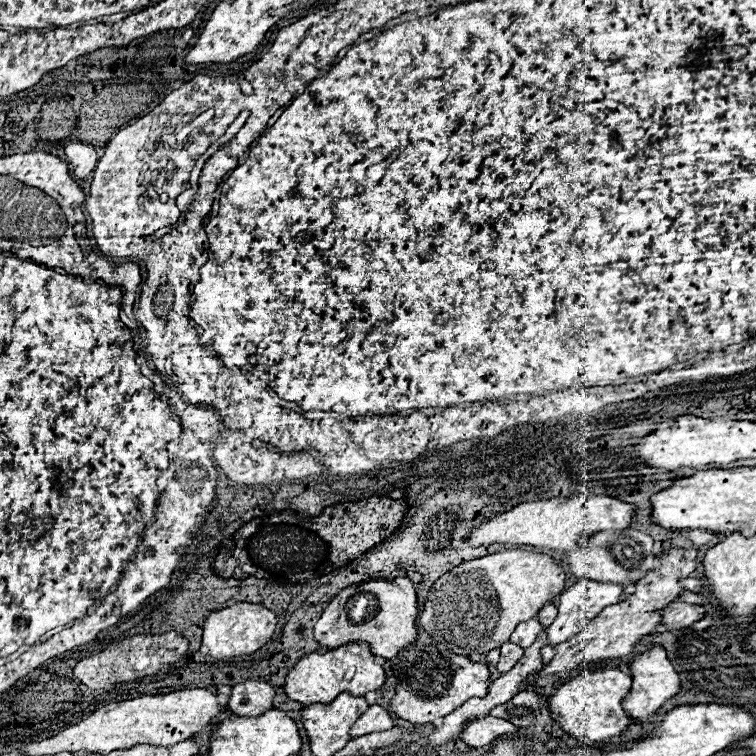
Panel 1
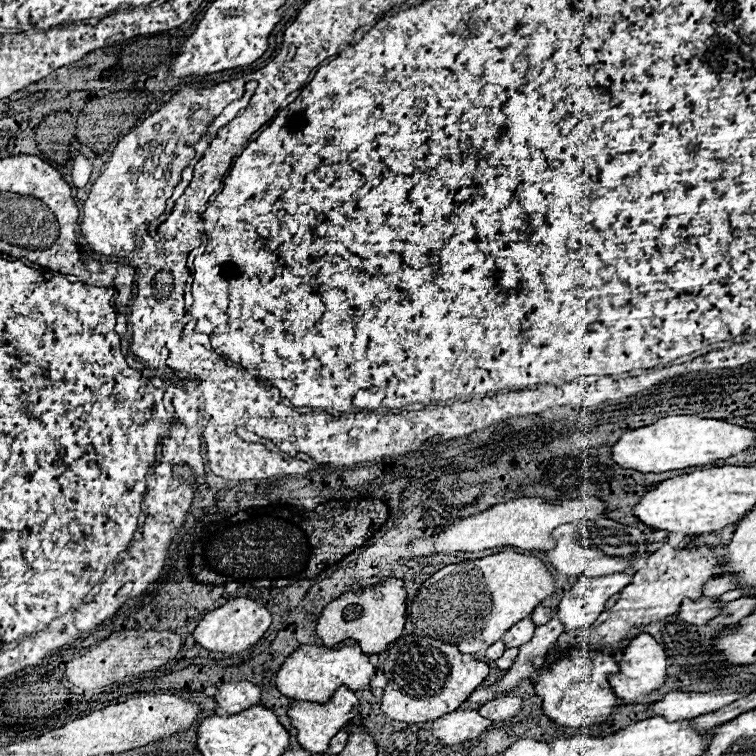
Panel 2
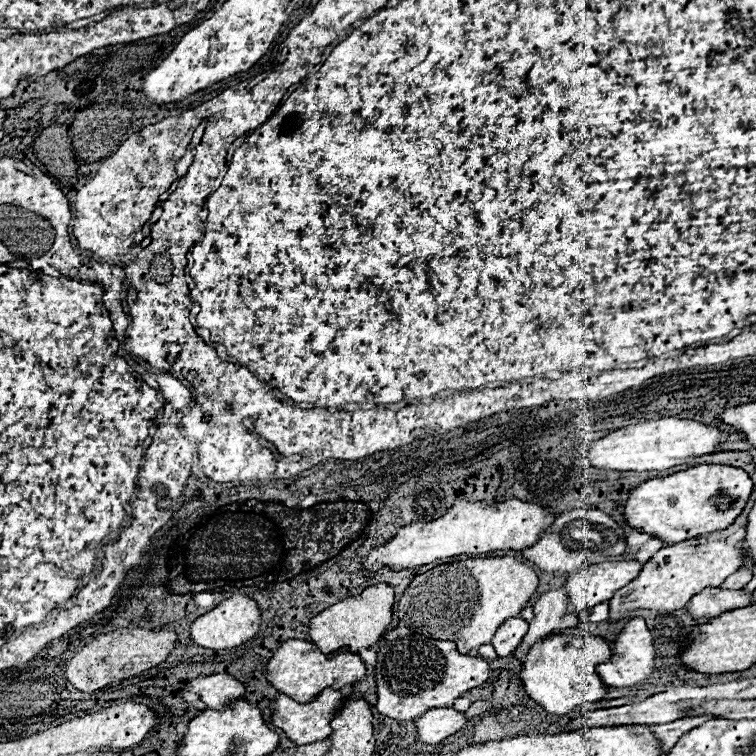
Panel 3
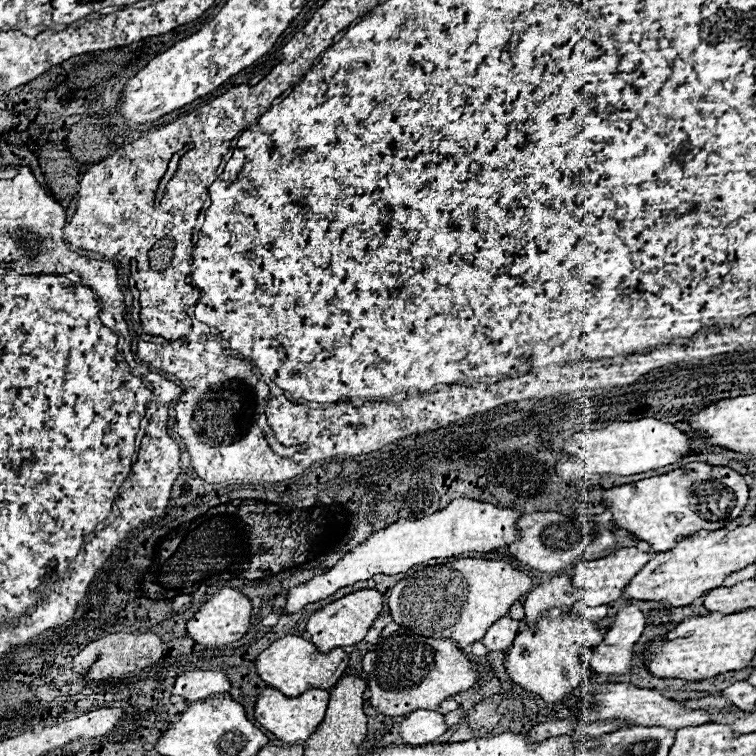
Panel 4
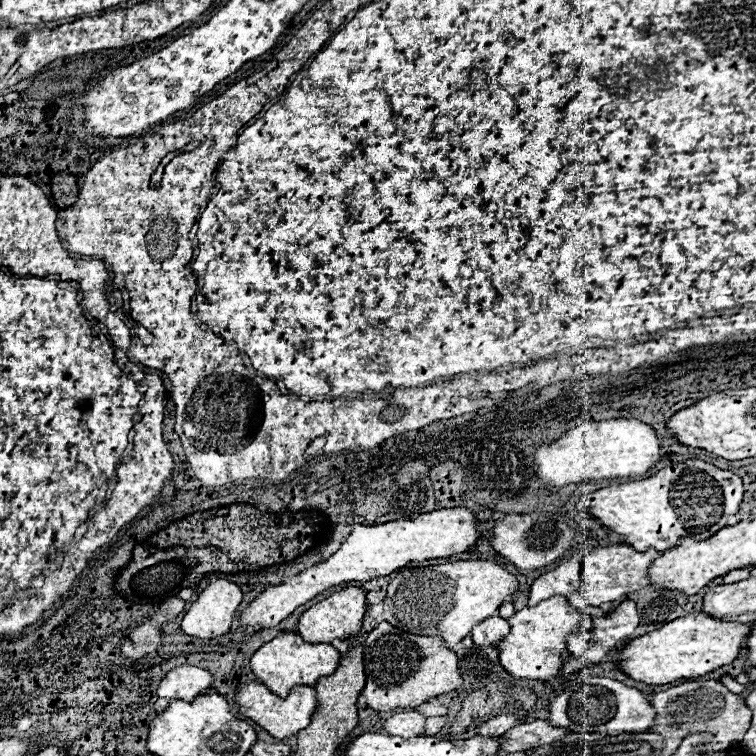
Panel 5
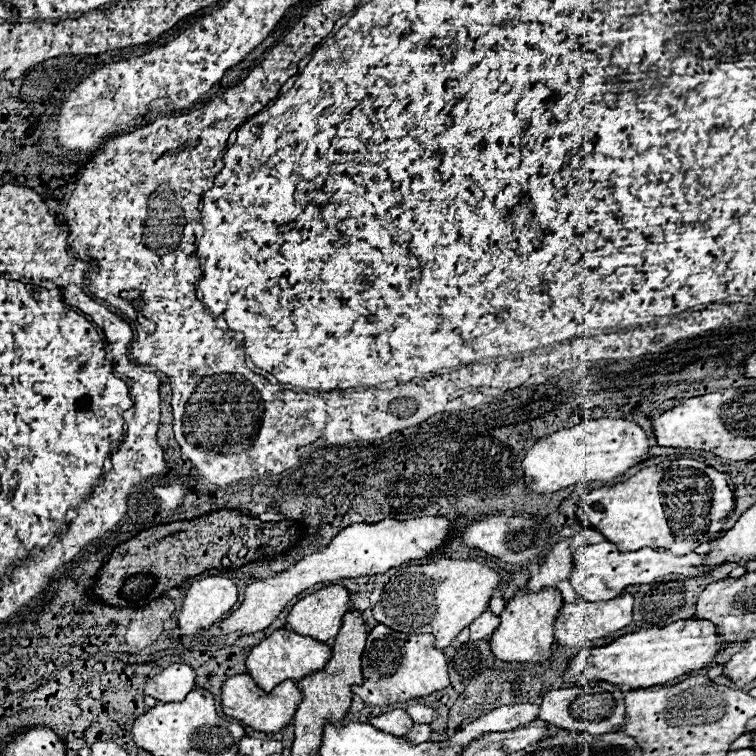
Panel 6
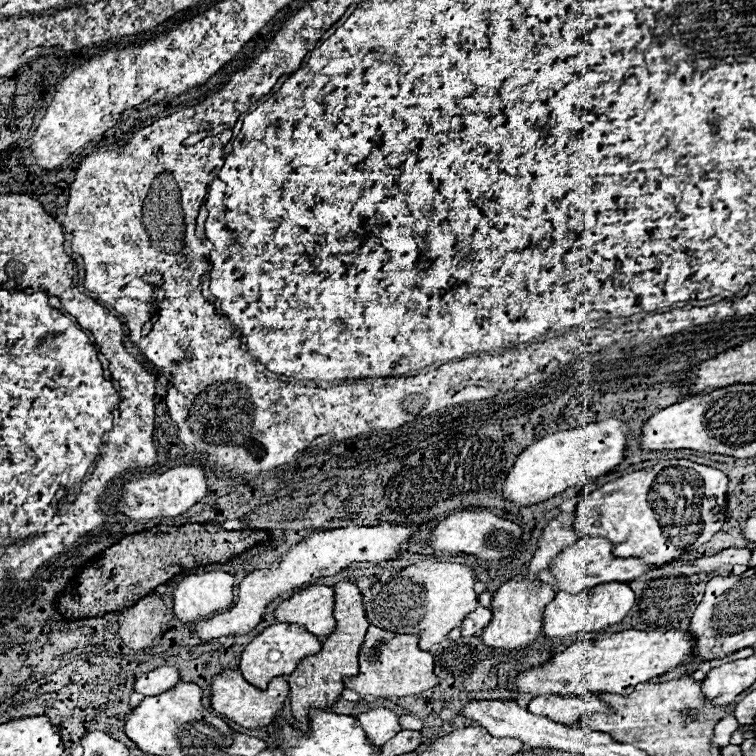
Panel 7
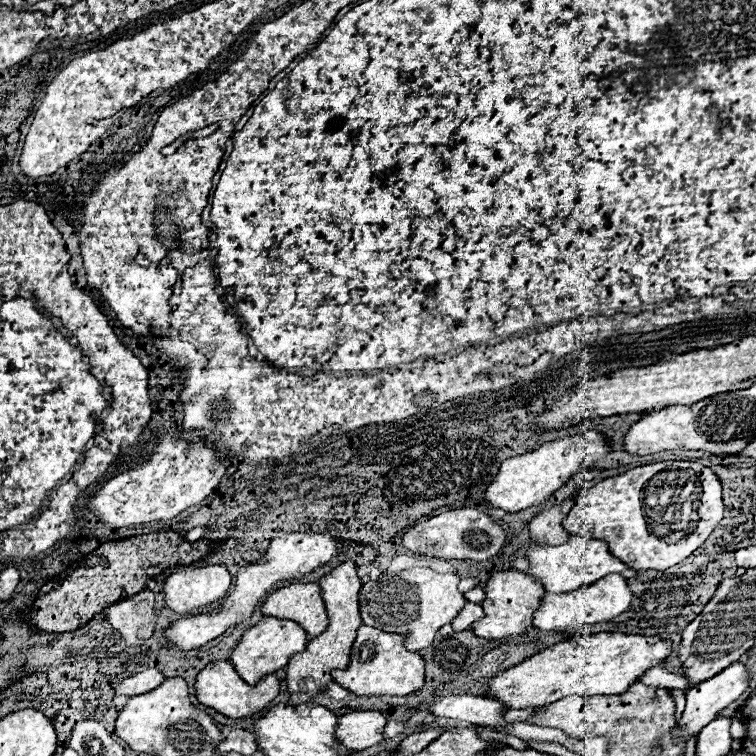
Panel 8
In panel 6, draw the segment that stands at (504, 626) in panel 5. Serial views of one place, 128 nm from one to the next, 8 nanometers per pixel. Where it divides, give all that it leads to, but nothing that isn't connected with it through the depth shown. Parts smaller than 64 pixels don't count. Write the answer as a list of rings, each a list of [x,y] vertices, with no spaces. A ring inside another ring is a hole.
[[[484,612],[480,614],[480,618],[476,618],[468,628],[470,628],[470,640],[488,640],[492,636],[492,632],[498,628],[500,618],[494,616],[492,612]]]

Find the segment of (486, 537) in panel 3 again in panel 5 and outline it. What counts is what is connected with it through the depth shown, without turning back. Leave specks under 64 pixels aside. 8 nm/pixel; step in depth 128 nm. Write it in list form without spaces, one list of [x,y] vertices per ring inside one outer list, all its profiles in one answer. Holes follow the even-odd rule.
[[[442,508],[428,514],[420,514],[418,518],[400,518],[376,526],[356,524],[350,536],[342,542],[342,546],[324,562],[314,564],[300,574],[284,580],[278,586],[268,586],[262,590],[242,612],[240,622],[244,626],[260,626],[274,628],[278,622],[288,618],[294,608],[308,602],[310,598],[322,594],[330,586],[342,582],[366,582],[378,576],[388,576],[408,562],[422,562],[432,558],[448,558],[460,552],[468,552],[480,540],[478,522],[468,508]]]

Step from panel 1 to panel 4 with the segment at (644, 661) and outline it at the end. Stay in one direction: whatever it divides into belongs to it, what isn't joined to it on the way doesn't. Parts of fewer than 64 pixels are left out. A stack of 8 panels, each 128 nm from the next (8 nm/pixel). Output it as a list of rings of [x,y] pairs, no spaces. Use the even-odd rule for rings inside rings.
[[[622,606],[604,640],[594,648],[582,648],[582,658],[600,674],[626,674],[632,670],[632,652],[644,630],[644,614],[634,606]]]

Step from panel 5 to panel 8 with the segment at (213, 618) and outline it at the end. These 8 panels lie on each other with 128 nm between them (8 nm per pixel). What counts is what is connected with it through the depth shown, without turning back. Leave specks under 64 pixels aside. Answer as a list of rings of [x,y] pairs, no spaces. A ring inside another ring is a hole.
[[[222,564],[184,568],[174,572],[162,584],[164,602],[168,608],[188,614],[190,610],[208,606],[220,598],[230,588],[230,572]]]

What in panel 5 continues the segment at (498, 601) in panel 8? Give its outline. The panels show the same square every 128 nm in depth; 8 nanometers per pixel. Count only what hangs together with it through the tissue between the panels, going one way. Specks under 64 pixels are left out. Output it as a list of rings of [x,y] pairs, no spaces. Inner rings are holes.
[[[552,596],[536,606],[516,610],[514,616],[508,618],[510,634],[506,634],[498,644],[500,664],[516,678],[542,682],[554,678],[566,654],[566,638],[578,628],[578,622],[580,610],[572,608],[564,596]]]

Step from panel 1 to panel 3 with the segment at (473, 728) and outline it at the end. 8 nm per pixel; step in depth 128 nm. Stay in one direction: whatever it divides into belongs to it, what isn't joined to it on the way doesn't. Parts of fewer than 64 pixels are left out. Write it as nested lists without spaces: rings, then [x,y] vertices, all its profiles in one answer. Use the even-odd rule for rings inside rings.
[[[426,710],[420,718],[416,718],[418,740],[424,744],[440,744],[444,738],[466,726],[466,722],[468,718],[456,710]]]

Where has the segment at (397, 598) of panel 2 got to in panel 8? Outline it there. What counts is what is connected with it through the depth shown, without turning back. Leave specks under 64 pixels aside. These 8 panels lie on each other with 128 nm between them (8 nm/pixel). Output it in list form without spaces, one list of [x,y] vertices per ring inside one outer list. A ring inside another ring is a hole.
[[[288,584],[268,594],[262,604],[264,616],[298,622],[308,634],[318,636],[328,626],[326,608],[318,584]]]

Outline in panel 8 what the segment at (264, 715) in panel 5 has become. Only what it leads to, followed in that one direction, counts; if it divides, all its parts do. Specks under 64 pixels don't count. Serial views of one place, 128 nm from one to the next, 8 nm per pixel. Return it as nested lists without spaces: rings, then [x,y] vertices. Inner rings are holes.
[[[218,660],[218,662],[210,662],[198,676],[196,676],[196,684],[194,684],[194,690],[196,690],[196,698],[200,704],[208,706],[208,708],[214,708],[216,712],[228,716],[228,718],[248,718],[252,714],[258,714],[262,712],[276,696],[278,696],[278,690],[280,690],[280,682],[276,676],[264,676],[258,680],[256,686],[250,686],[246,684],[238,674],[236,670],[232,668],[230,662],[226,660]]]

